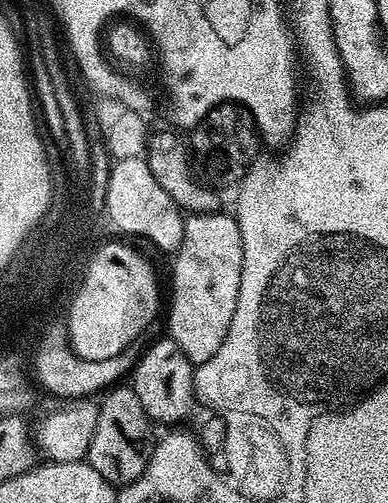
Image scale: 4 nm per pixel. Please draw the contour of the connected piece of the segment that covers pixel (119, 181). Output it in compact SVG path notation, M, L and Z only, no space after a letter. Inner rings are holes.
M123 159L113 161L109 171L109 181L106 183L104 212L109 212L113 225L130 233L133 237L142 237L150 241L157 249L162 249L166 255L176 253L183 239L185 217L171 195L163 191L163 187L155 181L151 167L145 159Z

